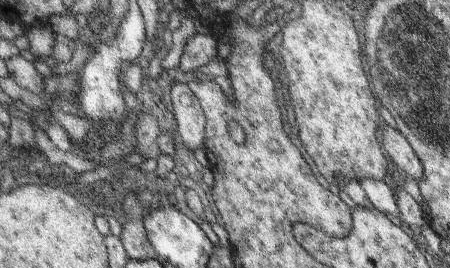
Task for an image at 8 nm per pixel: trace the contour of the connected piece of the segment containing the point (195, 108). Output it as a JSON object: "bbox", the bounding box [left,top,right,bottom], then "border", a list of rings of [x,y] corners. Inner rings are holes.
{"bbox":[169,81,205,150],"border":[[[173,81],[169,89],[169,98],[173,107],[178,136],[185,150],[201,148],[205,139],[205,116],[197,98],[193,96],[186,84]]]}

